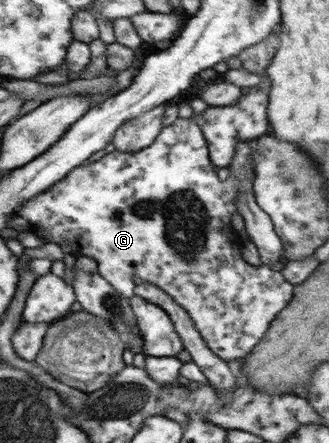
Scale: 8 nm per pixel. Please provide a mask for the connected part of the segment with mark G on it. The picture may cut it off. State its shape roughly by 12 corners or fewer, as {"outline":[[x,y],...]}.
{"outline":[[195,117],[19,215],[245,358],[295,289],[242,259]]}

